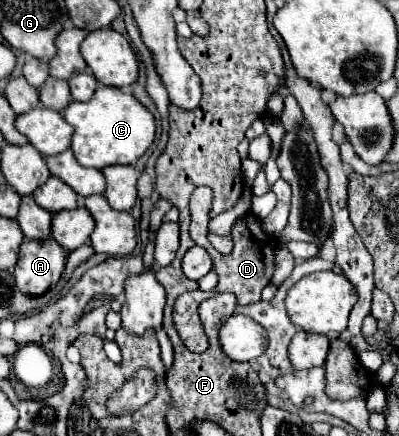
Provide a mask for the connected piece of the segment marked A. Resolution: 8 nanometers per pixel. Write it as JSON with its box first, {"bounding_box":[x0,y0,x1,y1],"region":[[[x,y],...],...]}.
{"bounding_box":[16,237,68,295],"region":[[[52,237],[44,241],[24,241],[16,263],[16,283],[22,293],[44,295],[54,289],[64,273],[68,251],[54,243]]]}

